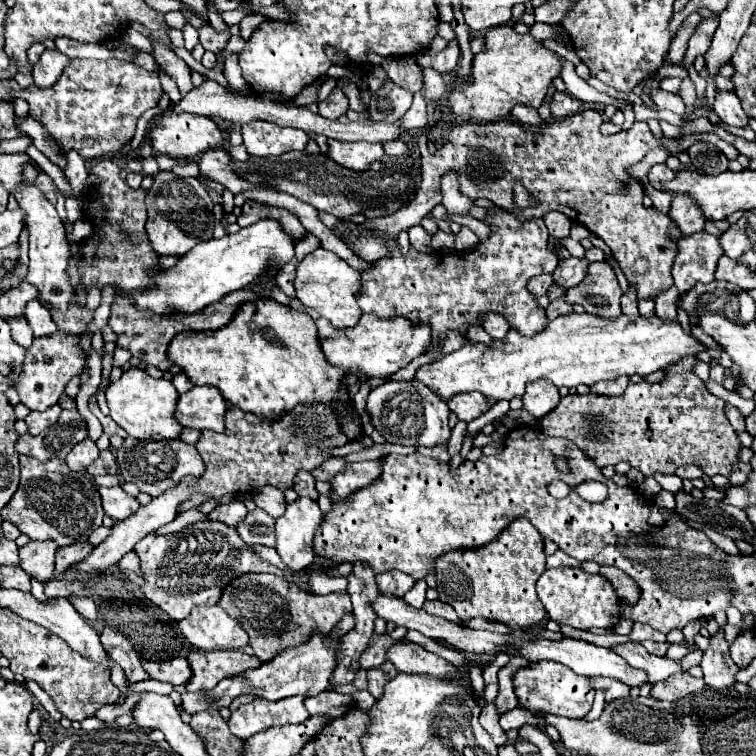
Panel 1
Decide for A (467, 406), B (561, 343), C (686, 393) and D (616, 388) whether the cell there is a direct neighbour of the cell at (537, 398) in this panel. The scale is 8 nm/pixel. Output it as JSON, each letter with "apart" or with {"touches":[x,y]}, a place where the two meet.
{"A":"apart","B":{"touches":[538,379]},"C":{"touches":[551,410]},"D":"apart"}

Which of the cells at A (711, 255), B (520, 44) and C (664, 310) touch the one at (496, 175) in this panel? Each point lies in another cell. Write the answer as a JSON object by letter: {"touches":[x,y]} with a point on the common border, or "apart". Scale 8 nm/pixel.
{"A":{"touches":[673,262]},"B":{"touches":[486,121]},"C":{"touches":[662,289]}}

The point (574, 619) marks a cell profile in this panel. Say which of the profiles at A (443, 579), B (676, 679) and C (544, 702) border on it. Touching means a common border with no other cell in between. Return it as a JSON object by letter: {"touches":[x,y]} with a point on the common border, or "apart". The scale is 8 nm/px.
{"A":{"touches":[537,594]},"B":"apart","C":"apart"}

